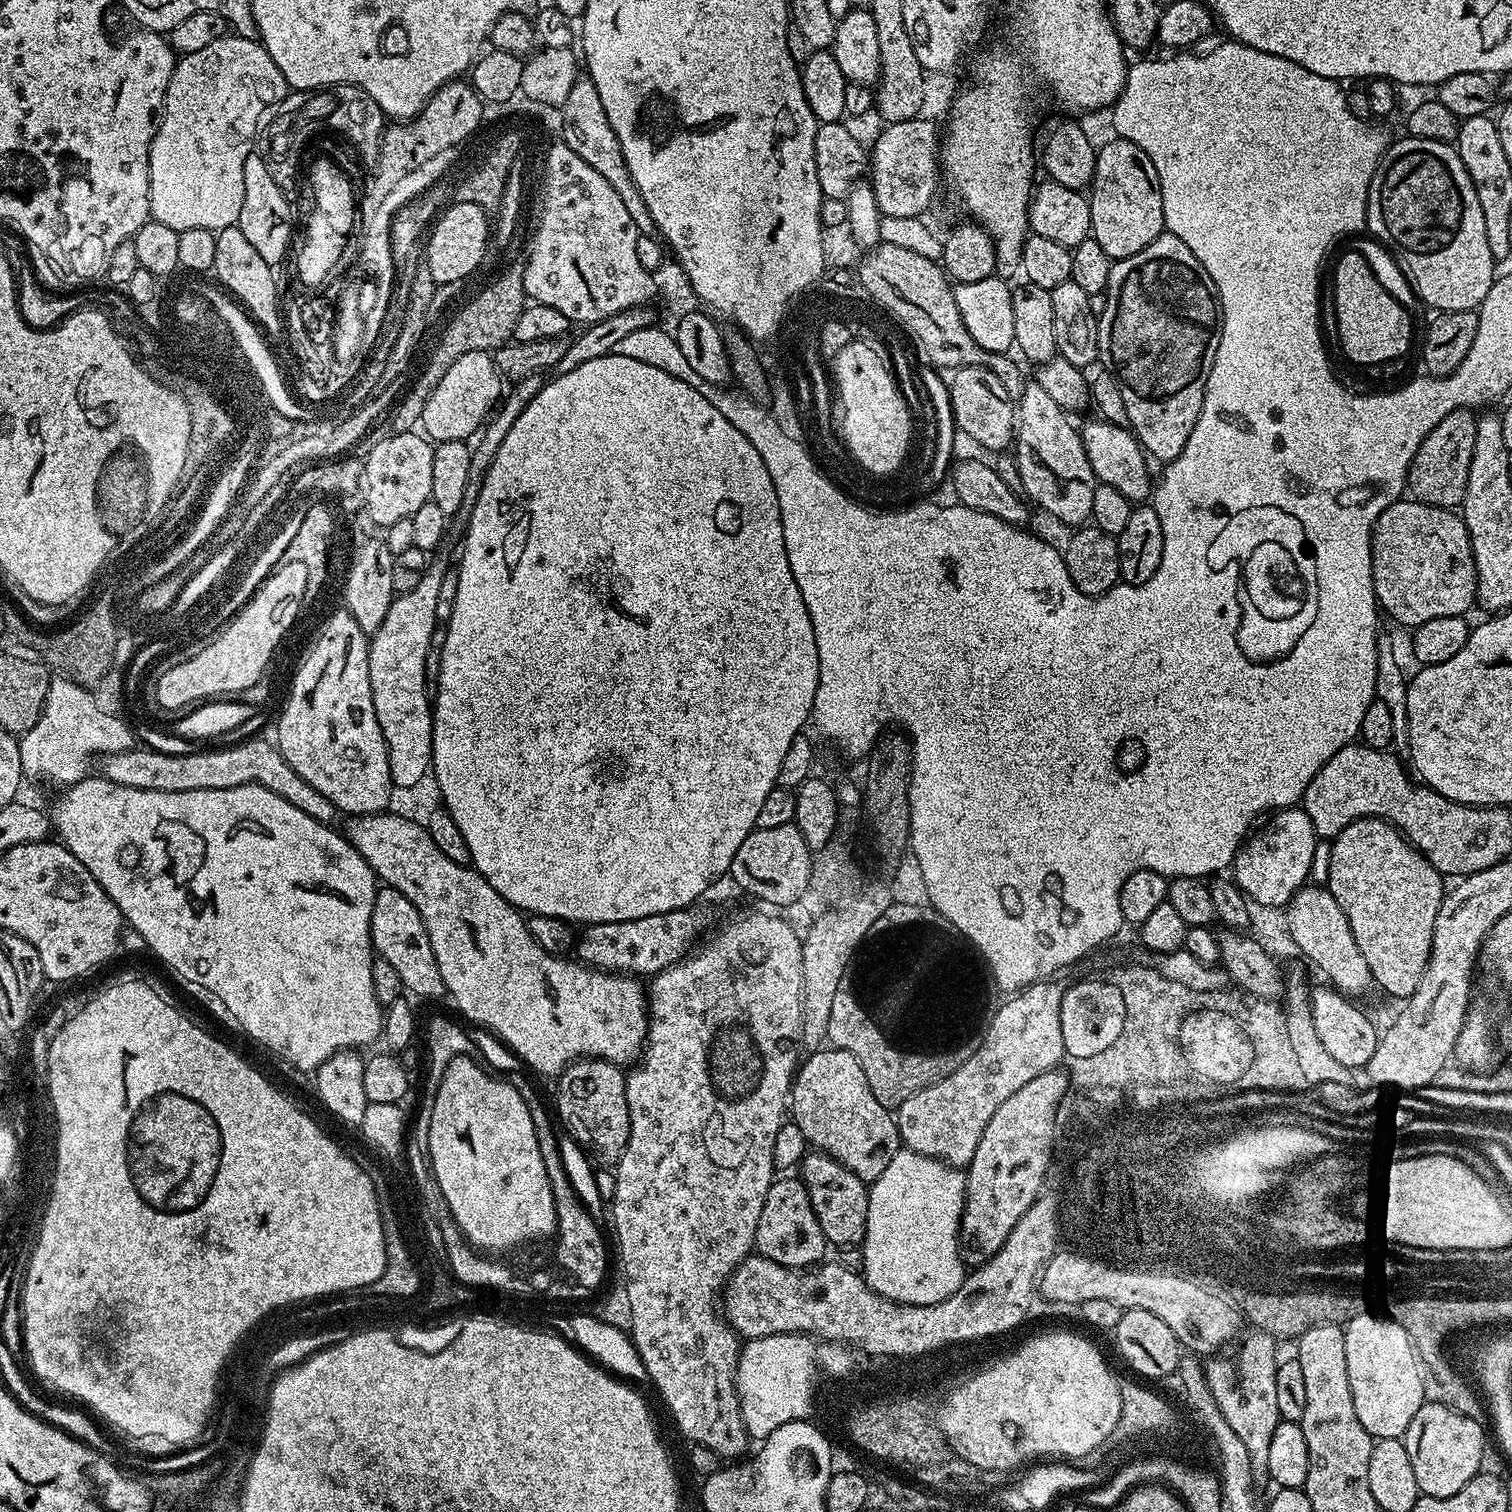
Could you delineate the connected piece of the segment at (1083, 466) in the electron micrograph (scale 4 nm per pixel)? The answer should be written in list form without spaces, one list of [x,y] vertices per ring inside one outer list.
[[[1025,383],[1018,397],[1014,455],[1027,499],[1064,524],[1084,526],[1092,519],[1094,490],[1098,481],[1090,466],[1090,458],[1086,458],[1084,440],[1077,425],[1068,421],[1068,416],[1069,413],[1058,406],[1058,402],[1054,402],[1040,384]]]

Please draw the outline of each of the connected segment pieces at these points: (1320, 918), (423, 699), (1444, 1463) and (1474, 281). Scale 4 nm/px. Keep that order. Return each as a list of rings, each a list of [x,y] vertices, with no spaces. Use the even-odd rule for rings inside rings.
[[[1303,886],[1299,888],[1299,890],[1294,893],[1292,896],[1292,900],[1286,905],[1286,913],[1289,922],[1289,930],[1292,935],[1294,943],[1297,944],[1297,950],[1301,957],[1309,960],[1310,963],[1313,964],[1314,967],[1317,968],[1318,971],[1321,972],[1322,975],[1325,976],[1327,983],[1331,985],[1331,987],[1335,988],[1337,991],[1344,993],[1347,997],[1355,997],[1355,992],[1368,992],[1373,991],[1374,981],[1372,975],[1370,974],[1370,966],[1366,966],[1366,958],[1362,954],[1362,950],[1358,950],[1358,942],[1354,942],[1354,934],[1350,930],[1350,922],[1346,922],[1346,914],[1342,914],[1342,906],[1338,906],[1338,902],[1334,902],[1334,898],[1328,892],[1327,887],[1324,886]]]
[[[440,554],[433,555],[418,586],[393,599],[390,610],[386,610],[386,618],[382,618],[382,626],[370,636],[370,694],[378,714],[378,726],[382,726],[382,738],[386,738],[390,778],[398,787],[416,785],[432,767],[432,709],[424,689],[424,671],[430,636],[438,626],[434,614],[437,593],[442,576],[449,568],[449,562]]]
[[[1425,1402],[1418,1414],[1414,1414],[1402,1439],[1406,1454],[1410,1454],[1410,1466],[1414,1466],[1414,1478],[1418,1478],[1423,1495],[1450,1498],[1476,1477],[1484,1460],[1483,1426],[1481,1421],[1446,1405]]]
[[[1405,135],[1404,140],[1393,139],[1383,156],[1380,157],[1380,165],[1376,168],[1374,178],[1368,187],[1368,218],[1366,228],[1376,240],[1386,247],[1396,259],[1402,274],[1409,280],[1410,286],[1416,293],[1416,299],[1421,305],[1429,304],[1436,312],[1457,312],[1466,310],[1471,312],[1479,309],[1480,304],[1486,298],[1492,281],[1498,275],[1497,261],[1490,254],[1490,242],[1486,242],[1486,222],[1482,219],[1482,205],[1478,202],[1478,194],[1474,190],[1474,182],[1470,182],[1470,174],[1466,174],[1466,166],[1462,166],[1462,158],[1457,154],[1452,144],[1434,142],[1430,138],[1418,138],[1417,136]]]

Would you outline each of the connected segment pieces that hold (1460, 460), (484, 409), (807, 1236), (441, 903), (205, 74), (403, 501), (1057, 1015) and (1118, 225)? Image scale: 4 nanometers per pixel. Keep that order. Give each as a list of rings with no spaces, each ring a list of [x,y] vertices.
[[[1459,408],[1446,414],[1446,418],[1442,418],[1442,422],[1438,422],[1430,434],[1426,434],[1408,468],[1406,488],[1411,499],[1453,510],[1463,505],[1466,478],[1470,478],[1470,458],[1474,458],[1476,422],[1477,417],[1469,409]]]
[[[470,350],[470,354],[454,358],[446,374],[442,374],[438,386],[434,386],[430,398],[426,398],[426,406],[422,406],[419,427],[423,435],[436,444],[471,441],[484,428],[490,413],[497,407],[502,396],[500,384],[500,371],[494,366],[489,353]]]
[[[773,1179],[766,1202],[762,1202],[762,1218],[758,1218],[754,1248],[759,1255],[770,1258],[770,1262],[778,1262],[778,1266],[787,1268],[811,1268],[825,1259],[826,1241],[822,1226],[818,1226],[818,1218],[814,1214],[814,1206],[810,1206],[810,1194],[803,1180]]]
[[[387,810],[376,812],[372,816],[353,816],[347,821],[348,829],[346,835],[349,842],[366,858],[366,862],[372,867],[376,874],[377,881],[383,882],[387,887],[398,890],[418,910],[422,922],[426,926],[426,934],[430,934],[430,946],[434,949],[434,962],[438,962],[438,974],[442,974],[444,991],[456,1003],[456,1008],[468,1020],[473,1020],[472,1024],[483,1029],[488,1029],[493,1036],[499,1037],[513,1052],[516,1053],[525,1065],[532,1067],[534,1071],[541,1072],[544,1076],[559,1077],[568,1065],[575,1060],[585,1058],[595,1058],[597,1060],[609,1060],[617,1066],[631,1065],[639,1061],[643,1050],[644,1042],[648,1038],[648,993],[645,985],[637,977],[631,974],[621,974],[619,972],[602,972],[599,968],[590,968],[587,964],[581,964],[572,958],[565,958],[563,955],[552,955],[542,948],[533,938],[531,930],[528,929],[528,921],[522,915],[519,908],[515,908],[486,878],[482,878],[476,873],[476,869],[469,865],[458,865],[452,862],[446,854],[442,854],[438,846],[434,844],[434,839],[428,833],[427,827],[418,825],[416,822],[408,821],[404,817],[396,816]]]
[[[225,34],[207,43],[201,50],[181,57],[167,86],[164,110],[155,138],[152,139],[151,157],[148,159],[151,217],[178,233],[188,229],[217,232],[237,225],[245,194],[243,163],[254,151],[264,106],[279,105],[289,92],[285,75],[257,39]]]
[[[415,431],[387,434],[362,460],[362,483],[366,485],[366,514],[376,524],[387,526],[412,517],[414,510],[432,499],[430,470],[435,466],[433,445]]]
[[[1049,978],[1038,984],[1032,984],[1031,987],[1023,989],[1017,994],[1009,995],[1007,997],[1008,1001],[1005,999],[999,1005],[993,1020],[989,1024],[989,1029],[986,1030],[985,1037],[981,1040],[981,1045],[974,1050],[974,1054],[971,1054],[970,1057],[965,1057],[965,1061],[954,1073],[947,1073],[943,1080],[918,1090],[918,1094],[906,1098],[906,1102],[902,1102],[899,1108],[895,1109],[896,1129],[900,1131],[900,1142],[903,1147],[923,1156],[933,1156],[935,1160],[943,1160],[945,1164],[953,1166],[966,1166],[970,1163],[974,1158],[974,1150],[978,1150],[978,1142],[982,1142],[982,1130],[986,1130],[986,1122],[990,1122],[990,1118],[994,1118],[994,1110],[998,1110],[998,1106],[1002,1106],[1002,1102],[1006,1102],[1006,1098],[1010,1098],[1010,1094],[1015,1094],[1017,1090],[1022,1090],[1022,1086],[1026,1086],[1026,1082],[1034,1082],[1034,1078],[1038,1078],[1043,1072],[1053,1071],[1059,1065],[1056,1063],[1065,1059],[1065,1046],[1062,1042],[1062,998],[1066,988],[1065,985],[1055,984],[1056,982],[1055,979]]]
[[[1111,138],[1103,145],[1099,145],[1096,154],[1096,169],[1090,185],[1090,218],[1092,219],[1091,239],[1106,250],[1112,261],[1125,260],[1138,250],[1146,250],[1154,238],[1158,238],[1165,231],[1164,211],[1162,210],[1162,186],[1158,182],[1158,170],[1154,170],[1154,162],[1138,146],[1129,140]]]

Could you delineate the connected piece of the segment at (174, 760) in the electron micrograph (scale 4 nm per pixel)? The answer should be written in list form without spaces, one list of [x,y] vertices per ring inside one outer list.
[[[253,738],[232,748],[194,755],[168,755],[152,749],[135,747],[120,753],[103,755],[99,773],[116,785],[132,789],[158,790],[178,793],[182,790],[230,789],[244,784],[260,784],[272,793],[284,796],[291,805],[309,814],[316,821],[331,823],[338,816],[337,808],[324,795],[314,790],[308,782],[289,766],[271,739]]]

